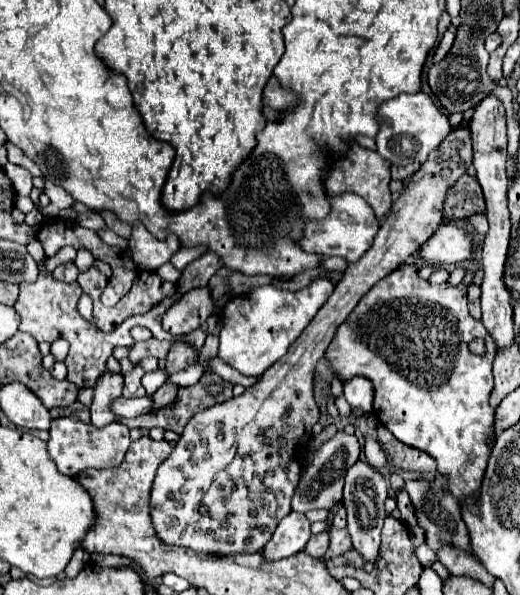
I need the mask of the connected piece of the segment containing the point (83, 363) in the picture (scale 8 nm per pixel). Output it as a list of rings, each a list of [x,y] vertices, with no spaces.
[[[47,293],[43,301],[45,301],[43,313],[41,313],[43,317],[41,317],[41,319],[25,319],[25,317],[23,317],[19,329],[31,333],[39,343],[43,343],[43,341],[53,343],[55,339],[65,339],[65,341],[69,341],[71,347],[69,347],[69,355],[67,355],[67,359],[65,359],[65,365],[67,365],[67,371],[69,371],[67,381],[75,383],[79,389],[83,389],[83,387],[95,387],[95,381],[107,371],[105,359],[113,353],[113,349],[118,346],[131,346],[134,343],[130,330],[135,326],[148,328],[152,333],[152,337],[159,340],[173,342],[185,339],[185,341],[193,341],[195,347],[197,347],[197,351],[201,349],[201,345],[203,345],[203,341],[205,341],[205,333],[189,333],[183,336],[173,336],[163,330],[161,325],[162,317],[165,311],[171,307],[171,303],[177,301],[177,297],[175,297],[175,299],[166,297],[164,301],[153,306],[147,313],[129,317],[129,319],[126,319],[118,328],[110,333],[101,331],[101,329],[97,329],[93,323],[85,321],[85,319],[79,315],[79,311],[77,311],[77,299],[75,299],[75,297],[71,299],[71,295],[63,295],[63,293],[61,293],[61,303],[57,303],[57,301],[53,301],[53,295]]]

